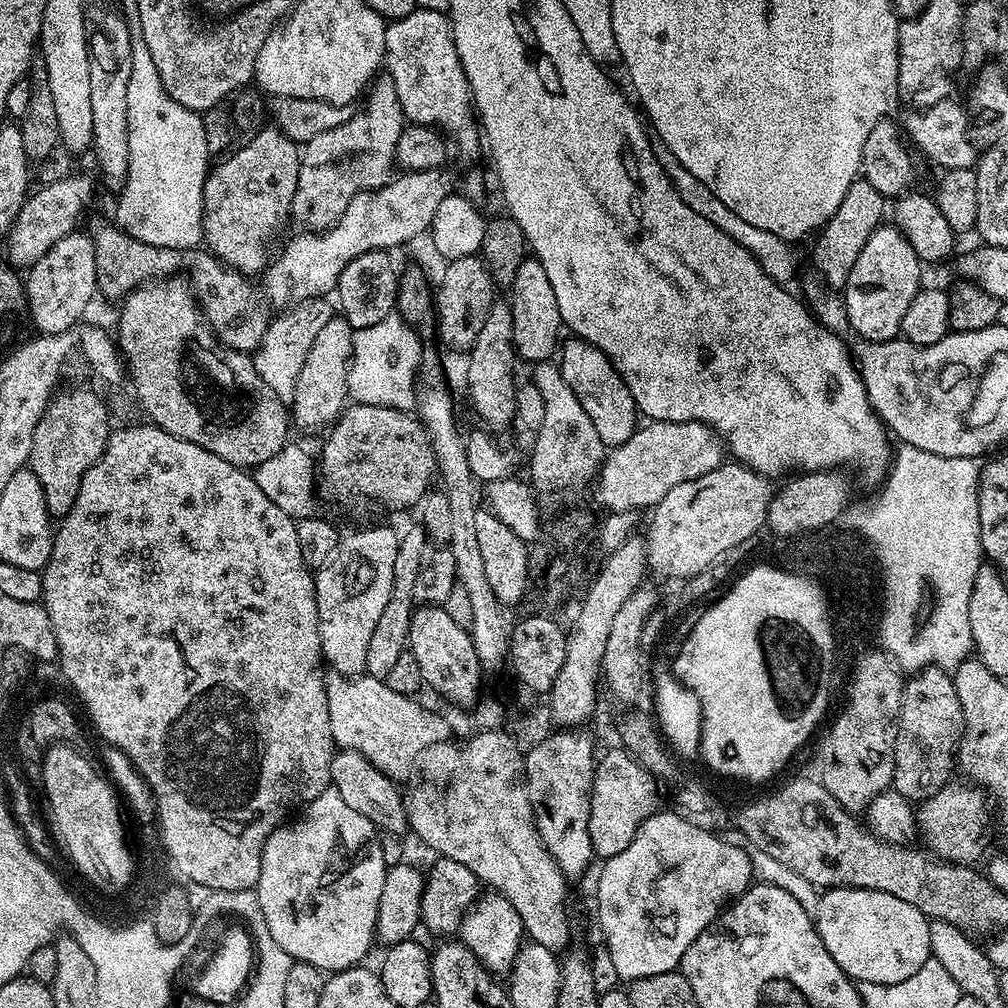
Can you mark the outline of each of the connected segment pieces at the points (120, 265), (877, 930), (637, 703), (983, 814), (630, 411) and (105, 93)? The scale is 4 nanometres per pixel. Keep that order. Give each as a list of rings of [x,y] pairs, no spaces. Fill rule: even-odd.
[[[111,219],[94,221],[90,235],[96,259],[96,287],[101,297],[104,295],[108,300],[123,301],[135,288],[154,280],[175,277],[183,273],[180,271],[185,268],[200,309],[212,325],[212,331],[226,347],[251,354],[262,342],[270,323],[269,305],[249,277],[233,272],[211,252],[146,246],[144,242],[130,238],[121,228],[117,228]]]
[[[829,888],[814,908],[816,932],[822,938],[830,958],[846,975],[856,982],[874,982],[875,984],[893,984],[906,982],[910,974],[918,974],[922,966],[932,955],[930,946],[930,928],[927,916],[918,911],[910,902],[894,898],[894,894],[879,892],[873,888]]]
[[[641,586],[626,598],[626,603],[619,608],[618,614],[614,614],[614,622],[610,634],[606,638],[606,654],[602,654],[602,678],[610,691],[628,704],[629,709],[644,710],[653,703],[652,677],[649,665],[645,662],[645,653],[642,651],[642,626],[645,626],[647,618],[656,607],[656,592],[649,586]],[[644,655],[644,656],[643,656]]]
[[[963,783],[944,784],[938,794],[919,801],[918,836],[924,839],[923,847],[935,859],[949,864],[972,866],[977,863],[975,860],[983,854],[988,844],[988,831],[994,828],[994,812],[989,797],[977,785]]]
[[[568,338],[563,341],[558,352],[558,367],[566,378],[566,386],[574,390],[574,398],[582,402],[582,410],[594,422],[594,430],[602,438],[605,449],[622,446],[635,434],[638,427],[636,403],[622,378],[622,374],[612,364],[612,359],[588,340]],[[637,420],[637,421],[636,421]]]
[[[92,8],[86,12],[88,61],[90,62],[90,106],[92,107],[91,155],[96,155],[100,176],[110,191],[119,193],[128,183],[130,134],[126,114],[126,90],[130,87],[134,32],[112,8]]]

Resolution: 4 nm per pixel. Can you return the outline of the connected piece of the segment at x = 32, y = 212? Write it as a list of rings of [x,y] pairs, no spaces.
[[[69,174],[63,176],[58,182],[40,184],[37,192],[33,191],[27,197],[18,216],[14,218],[12,227],[6,232],[8,238],[7,259],[13,265],[31,266],[58,242],[58,238],[66,238],[66,234],[77,231],[80,215],[84,207],[92,200],[92,180],[88,176]]]

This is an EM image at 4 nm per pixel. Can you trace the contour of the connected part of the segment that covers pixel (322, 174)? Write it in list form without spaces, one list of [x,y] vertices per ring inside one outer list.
[[[386,74],[377,75],[363,97],[363,102],[364,105],[357,107],[351,118],[342,122],[342,126],[334,126],[334,130],[326,130],[326,134],[318,134],[318,138],[310,138],[310,142],[303,145],[298,166],[298,190],[294,190],[291,219],[304,224],[300,226],[305,229],[323,230],[332,227],[359,192],[375,192],[393,179],[392,164],[394,168],[398,160],[398,138],[406,126],[394,78]]]

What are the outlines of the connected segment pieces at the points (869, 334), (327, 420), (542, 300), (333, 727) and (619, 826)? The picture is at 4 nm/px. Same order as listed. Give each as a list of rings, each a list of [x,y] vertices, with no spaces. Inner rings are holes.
[[[879,226],[870,234],[849,280],[842,289],[849,329],[864,340],[894,340],[901,335],[903,318],[911,302],[922,288],[922,261],[914,254],[914,246],[895,226]]]
[[[333,318],[322,326],[318,338],[310,345],[310,354],[306,354],[306,362],[302,362],[302,374],[298,374],[298,382],[294,386],[294,398],[290,401],[290,420],[300,428],[327,429],[339,417],[346,407],[348,395],[348,363],[352,360],[352,329],[342,318]]]
[[[525,258],[522,266],[518,266],[518,274],[514,274],[514,282],[510,289],[510,303],[514,318],[517,357],[521,361],[551,361],[558,352],[557,344],[561,339],[562,325],[558,314],[558,298],[554,295],[553,287],[550,286],[550,278],[546,276],[542,262],[535,258]],[[556,339],[558,339],[557,344]]]
[[[371,674],[362,676],[329,675],[326,686],[326,706],[330,706],[330,734],[337,749],[345,748],[362,754],[382,774],[403,782],[413,775],[424,751],[449,739],[448,724],[436,712],[423,708],[419,699],[390,690],[383,679]]]
[[[623,747],[602,755],[596,761],[596,773],[590,798],[590,842],[593,853],[601,861],[622,854],[634,842],[642,822],[657,811],[656,787],[658,781]]]

